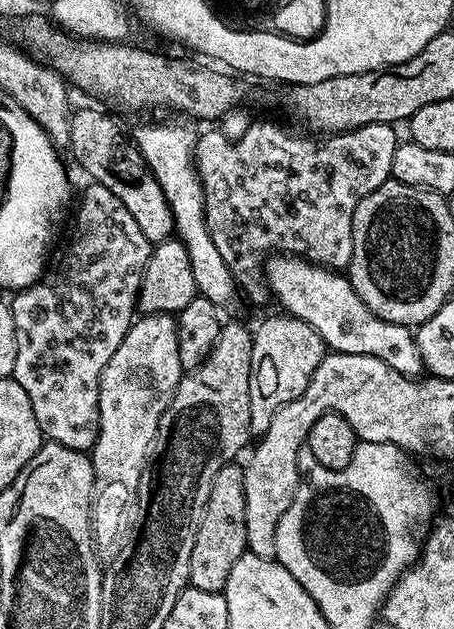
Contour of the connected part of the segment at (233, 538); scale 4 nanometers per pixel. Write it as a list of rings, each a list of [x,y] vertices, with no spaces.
[[[236,462],[228,463],[211,485],[203,521],[199,533],[195,533],[195,545],[191,548],[191,565],[189,566],[188,586],[203,589],[207,593],[224,592],[227,577],[231,577],[231,568],[235,561],[247,553],[247,505],[243,493],[244,466]]]

